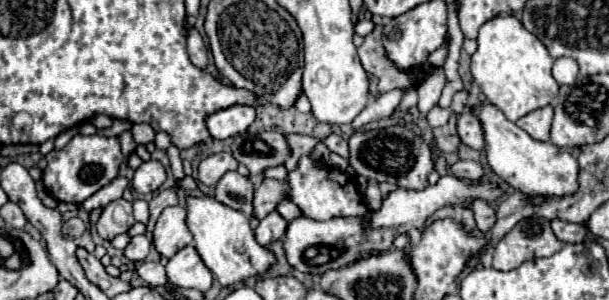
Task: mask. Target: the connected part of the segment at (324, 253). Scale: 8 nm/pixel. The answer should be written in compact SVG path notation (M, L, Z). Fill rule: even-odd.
M443 175L435 185L427 185L421 191L405 191L403 187L397 187L387 197L383 197L381 209L377 211L369 209L367 225L365 225L365 219L353 219L353 217L333 217L327 221L297 217L289 223L285 233L287 261L297 271L323 275L327 269L339 269L373 251L389 249L397 235L407 233L413 227L421 229L429 219L429 215L433 215L433 211L441 207L451 205L451 207L471 209L475 199L497 201L501 195L503 195L503 189L497 183L487 183L487 181L465 183L463 179L457 179L453 175Z

